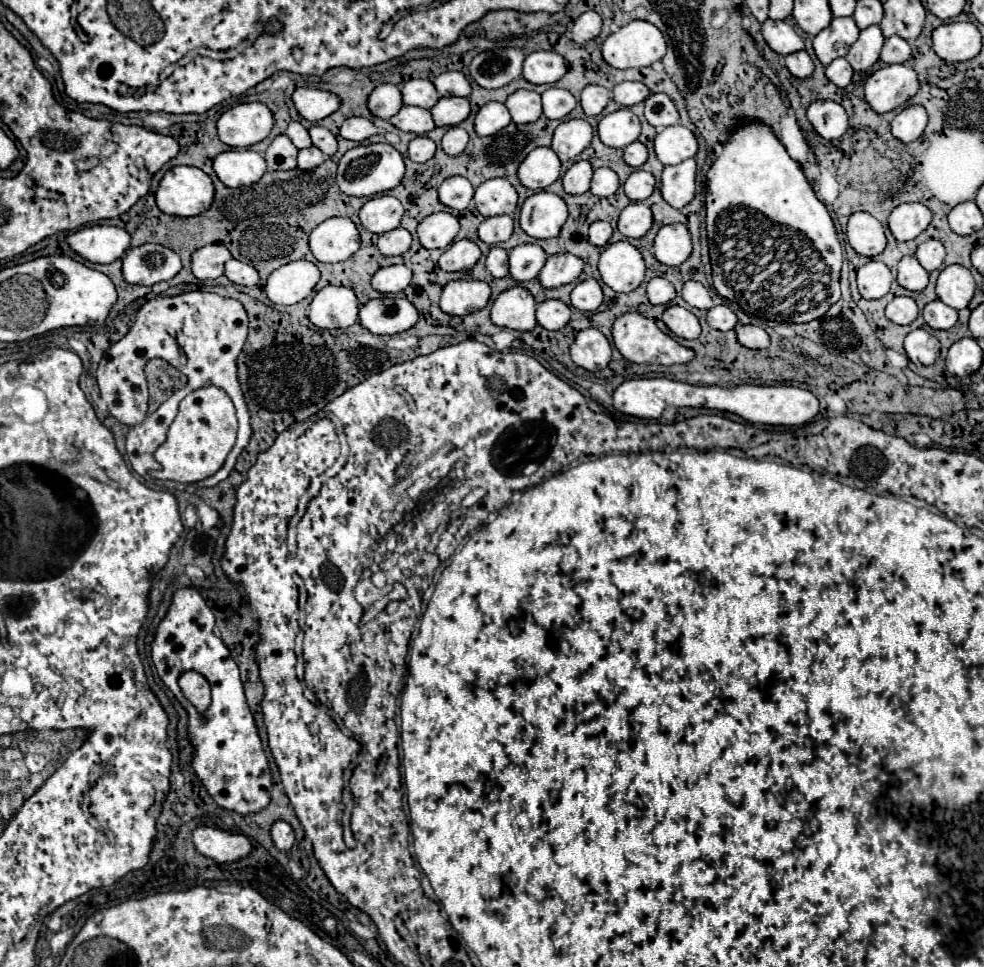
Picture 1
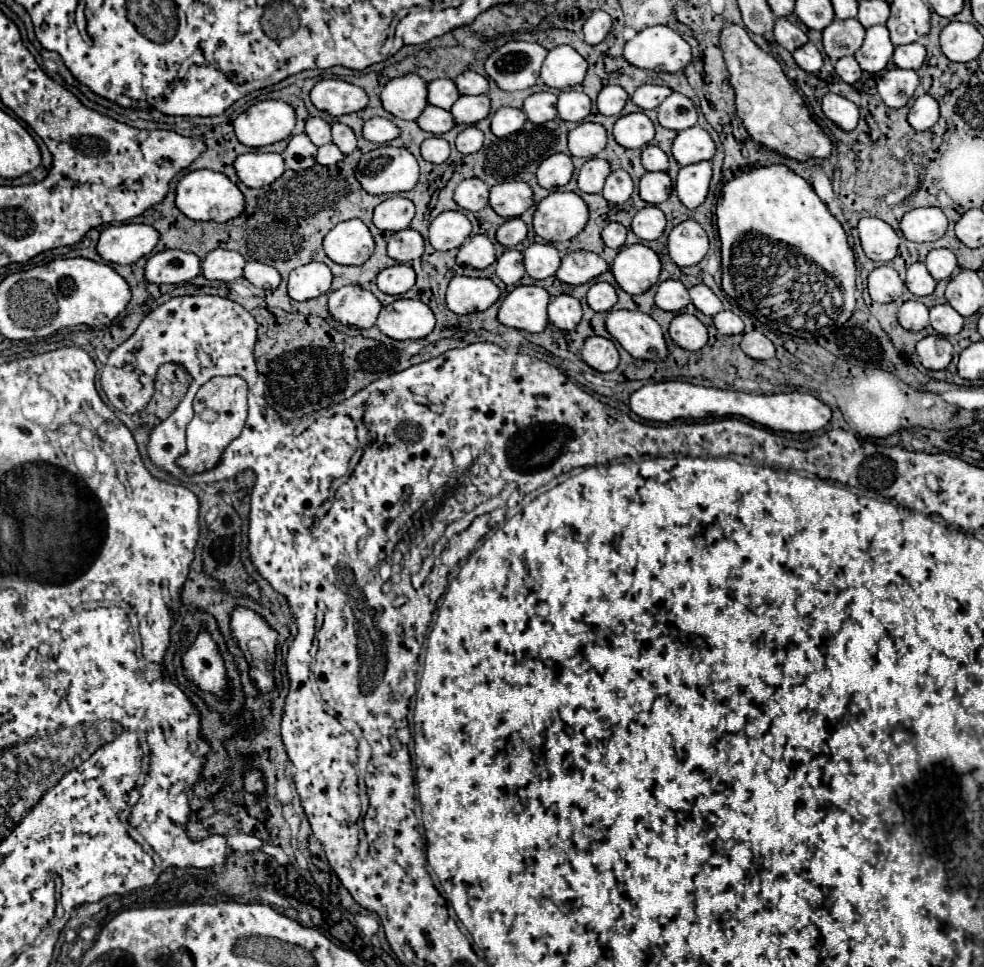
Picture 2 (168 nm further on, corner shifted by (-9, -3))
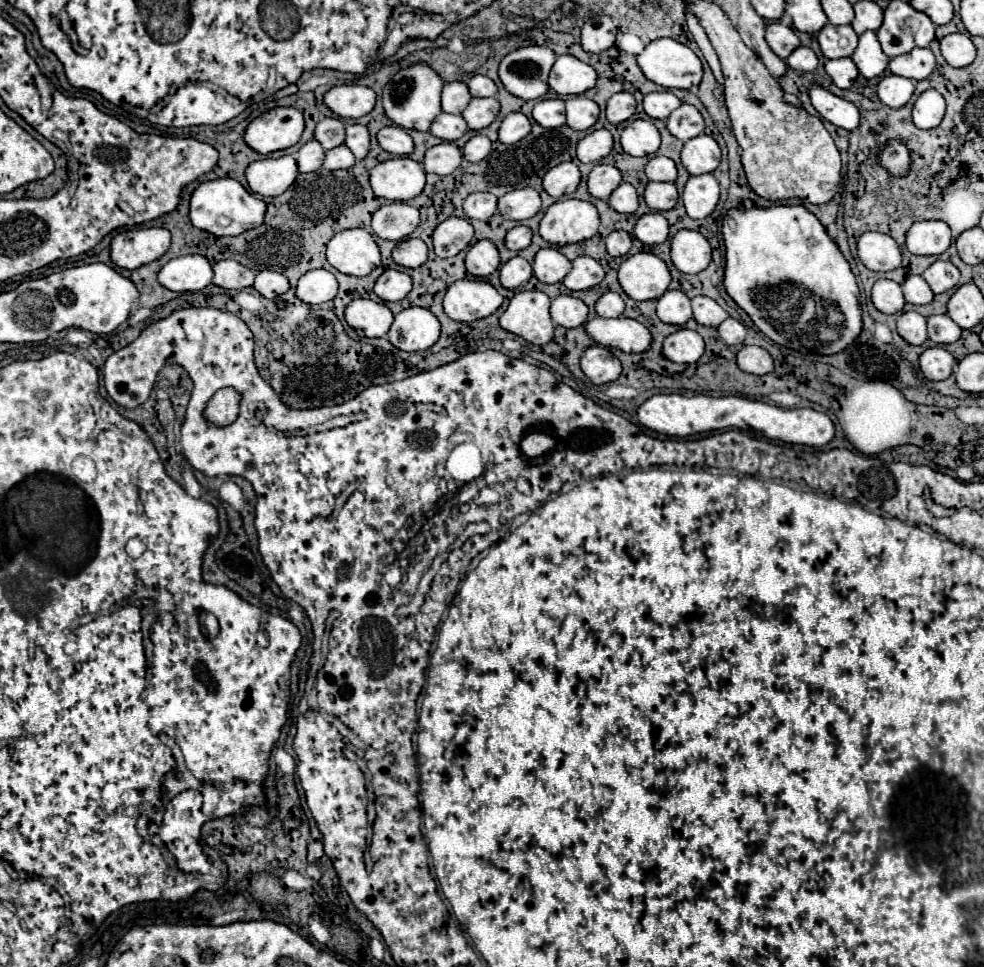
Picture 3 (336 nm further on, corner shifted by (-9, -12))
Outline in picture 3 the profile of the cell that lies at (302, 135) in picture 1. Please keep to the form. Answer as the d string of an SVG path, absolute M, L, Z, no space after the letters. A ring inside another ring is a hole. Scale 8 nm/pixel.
M322 118L314 130L314 138L324 150L332 150L344 142L344 124L338 118Z

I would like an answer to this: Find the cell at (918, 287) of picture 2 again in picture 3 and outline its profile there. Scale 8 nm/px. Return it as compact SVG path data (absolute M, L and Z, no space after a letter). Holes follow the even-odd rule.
M908 276L906 282L902 284L902 290L906 302L910 304L930 304L934 298L934 292L930 290L922 276Z

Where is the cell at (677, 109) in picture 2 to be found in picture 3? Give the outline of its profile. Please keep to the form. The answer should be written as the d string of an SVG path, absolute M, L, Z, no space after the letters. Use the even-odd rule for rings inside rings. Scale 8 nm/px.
M680 104L680 108L670 112L670 116L666 120L666 128L672 136L686 142L704 132L704 118L694 106Z

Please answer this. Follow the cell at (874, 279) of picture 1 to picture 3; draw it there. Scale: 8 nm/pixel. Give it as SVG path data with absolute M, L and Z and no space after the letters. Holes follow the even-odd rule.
M878 280L872 286L872 302L884 314L898 314L904 308L904 294L894 280Z

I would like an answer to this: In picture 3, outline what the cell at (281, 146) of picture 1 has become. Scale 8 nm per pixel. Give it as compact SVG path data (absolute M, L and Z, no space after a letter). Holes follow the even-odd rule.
M308 140L298 152L296 152L296 164L298 172L316 172L320 170L324 162L324 148L316 140Z

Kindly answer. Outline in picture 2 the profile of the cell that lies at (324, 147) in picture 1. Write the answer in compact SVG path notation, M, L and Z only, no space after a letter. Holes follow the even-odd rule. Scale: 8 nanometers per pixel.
M332 123L332 141L340 147L340 151L344 151L344 155L352 153L356 149L356 135L354 131L344 125L344 123Z

